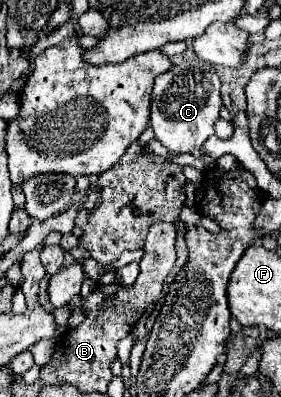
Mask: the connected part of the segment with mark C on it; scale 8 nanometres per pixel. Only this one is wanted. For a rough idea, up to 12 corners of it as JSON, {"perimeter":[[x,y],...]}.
{"perimeter":[[197,57],[157,77],[149,127],[171,153],[215,133],[221,81]]}

